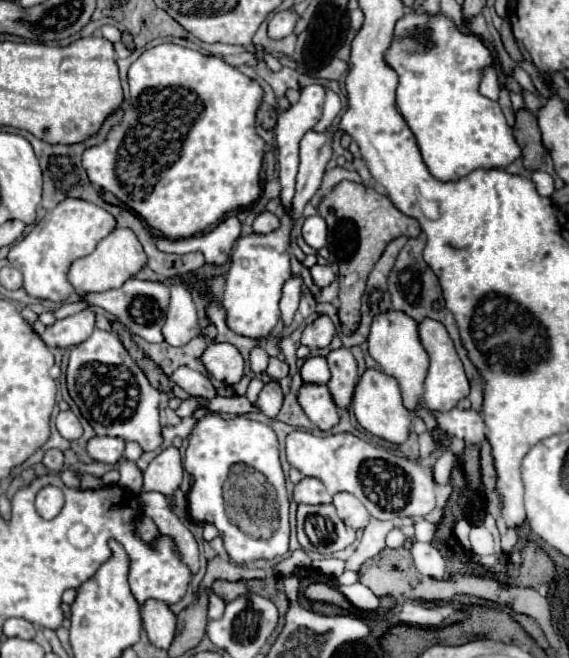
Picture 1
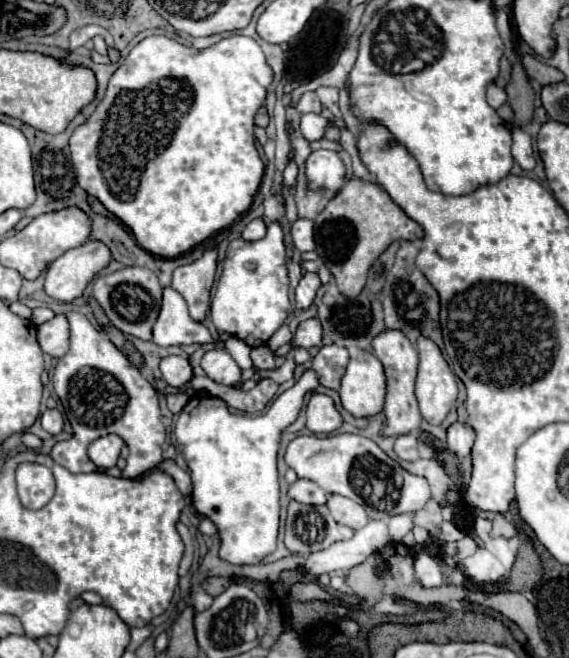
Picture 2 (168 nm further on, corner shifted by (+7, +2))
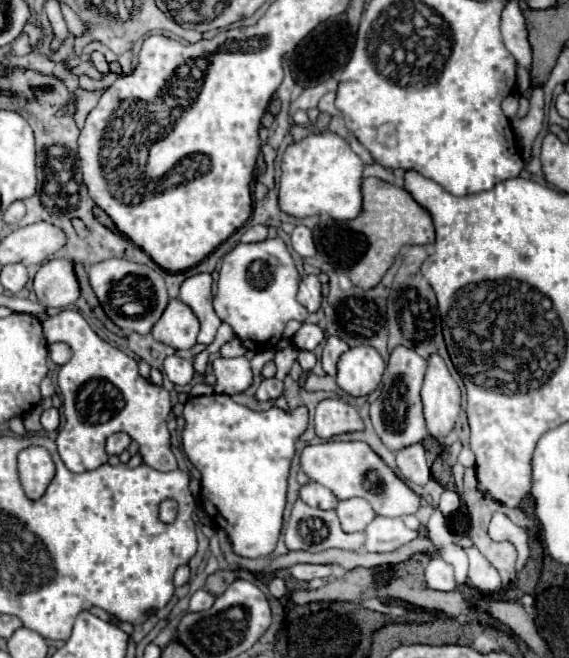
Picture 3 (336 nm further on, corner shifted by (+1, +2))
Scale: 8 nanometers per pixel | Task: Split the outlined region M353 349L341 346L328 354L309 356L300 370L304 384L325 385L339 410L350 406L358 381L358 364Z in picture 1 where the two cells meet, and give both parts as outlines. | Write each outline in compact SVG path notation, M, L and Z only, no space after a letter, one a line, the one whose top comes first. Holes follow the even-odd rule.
M341 346L325 354L330 370L327 387L339 410L350 406L358 381L358 364L352 352L353 349Z
M325 354L309 356L300 370L304 384L325 385L330 379L330 370Z

